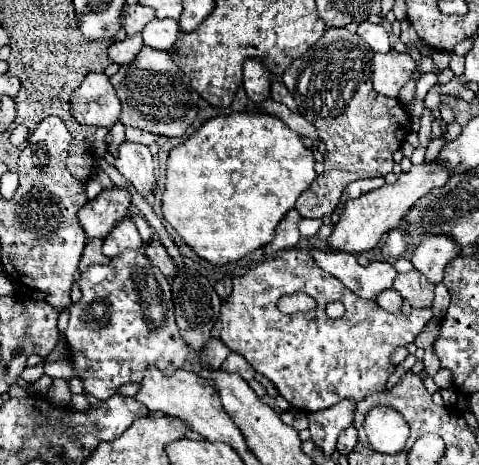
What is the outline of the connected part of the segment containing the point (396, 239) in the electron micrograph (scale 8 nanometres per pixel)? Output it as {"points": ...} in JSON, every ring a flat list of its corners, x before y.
{"points":[[393,229,387,233,387,241,381,249,385,259,395,259,399,255,403,255,407,251,407,243,405,243,405,235,399,229]]}

